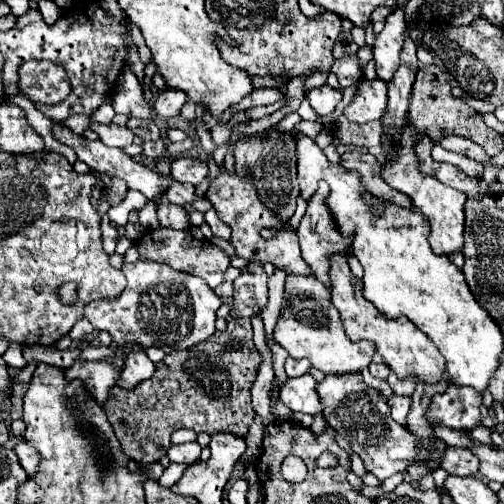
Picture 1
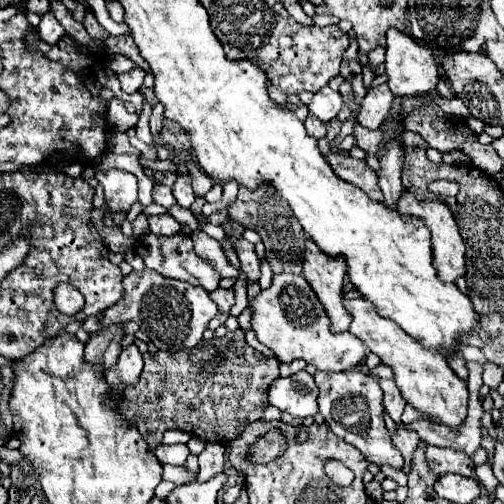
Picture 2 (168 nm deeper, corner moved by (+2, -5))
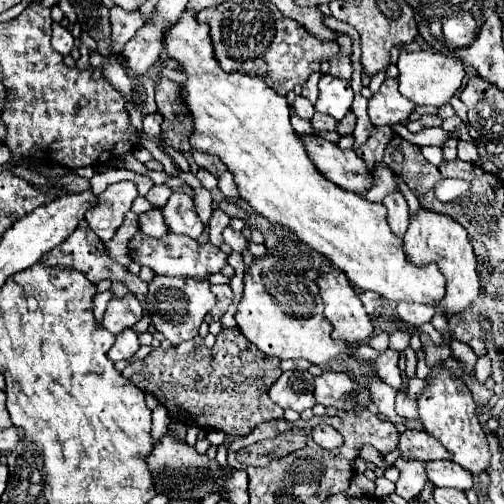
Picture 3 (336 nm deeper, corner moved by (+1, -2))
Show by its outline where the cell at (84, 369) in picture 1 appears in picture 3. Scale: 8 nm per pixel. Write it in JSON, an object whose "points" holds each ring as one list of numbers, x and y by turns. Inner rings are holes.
{"points":[[128,292,124,298,114,298,108,302,106,314,104,314,104,328,112,334,120,334,126,328,132,328,142,318,142,306,138,298]]}

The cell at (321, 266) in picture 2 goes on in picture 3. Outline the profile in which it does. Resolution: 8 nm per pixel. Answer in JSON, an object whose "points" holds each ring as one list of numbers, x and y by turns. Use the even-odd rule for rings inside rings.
{"points":[[324,262,322,264,322,276,316,280,318,288,320,288,320,296,324,302,324,314,326,318,332,322,334,330,332,330,332,338,334,340,342,340,348,346,358,346,362,344,366,338,372,336,374,326,372,326,372,318,368,316,368,312,364,310,362,302,356,298,356,292,352,288,352,284,348,284,348,278,344,276,344,272,340,272,336,266]]}

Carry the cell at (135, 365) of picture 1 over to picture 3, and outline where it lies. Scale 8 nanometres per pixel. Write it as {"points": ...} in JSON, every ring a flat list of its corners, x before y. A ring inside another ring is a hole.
{"points":[[124,330,116,336,116,342,114,346,108,350,108,358,112,362,120,362,120,360,130,360,140,348,140,342,138,342,138,336,134,330]]}

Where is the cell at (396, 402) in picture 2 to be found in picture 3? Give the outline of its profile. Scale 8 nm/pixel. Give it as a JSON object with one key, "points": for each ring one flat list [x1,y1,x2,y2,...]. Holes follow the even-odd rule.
{"points":[[398,392,398,396,396,396,396,414,406,418,406,420,418,420,416,400,408,398,404,392]]}

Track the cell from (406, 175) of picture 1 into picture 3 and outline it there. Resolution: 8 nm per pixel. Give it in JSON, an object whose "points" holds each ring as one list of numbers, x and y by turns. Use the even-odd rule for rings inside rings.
{"points":[[420,210,410,218,410,228,404,236,404,252,408,256,408,262,416,266,428,266,436,262,438,270,446,278,446,296,440,300,438,308,446,318,452,318,456,314,462,314,480,294,480,280,478,280,478,260,472,252,472,246,468,242,468,236,464,228,452,220,450,216,436,214,430,210]]}

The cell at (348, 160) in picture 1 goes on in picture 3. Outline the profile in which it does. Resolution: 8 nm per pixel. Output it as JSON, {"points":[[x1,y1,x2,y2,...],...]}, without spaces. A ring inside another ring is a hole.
{"points":[[296,134,304,144,314,166,330,182,338,184,342,190,366,194,374,180,368,174,364,160,356,156,354,150,340,150,336,144,324,140,320,134]]}

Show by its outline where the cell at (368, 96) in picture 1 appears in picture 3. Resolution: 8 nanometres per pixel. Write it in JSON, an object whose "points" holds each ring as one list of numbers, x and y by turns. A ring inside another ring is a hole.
{"points":[[386,78,380,92,368,102,368,116,374,126,392,126,408,120,416,104,398,92,398,78]]}

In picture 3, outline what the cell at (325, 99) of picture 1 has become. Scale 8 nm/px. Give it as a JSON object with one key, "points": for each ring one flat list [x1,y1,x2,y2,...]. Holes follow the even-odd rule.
{"points":[[324,74,318,82,318,92,320,94,314,104,316,112,328,114,334,120,342,120,344,114,350,110,352,98,354,98,352,88,350,88,350,80]]}

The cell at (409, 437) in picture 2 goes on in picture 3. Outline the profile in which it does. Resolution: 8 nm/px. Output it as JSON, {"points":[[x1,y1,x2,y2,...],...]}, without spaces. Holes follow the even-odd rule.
{"points":[[396,460,396,466,400,468,400,480,396,482,396,494,402,496,404,500,416,498,424,484,428,482,426,472,424,472,424,462,420,460]]}

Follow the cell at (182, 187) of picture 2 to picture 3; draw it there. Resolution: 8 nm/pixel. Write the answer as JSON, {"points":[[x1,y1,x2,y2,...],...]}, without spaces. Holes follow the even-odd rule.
{"points":[[174,192,168,204,162,208,164,222,172,234,182,234,190,238,198,238,204,230,198,214,194,212,194,202,184,192]]}

